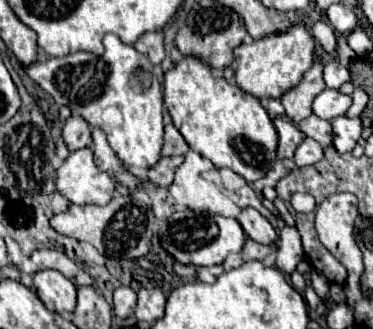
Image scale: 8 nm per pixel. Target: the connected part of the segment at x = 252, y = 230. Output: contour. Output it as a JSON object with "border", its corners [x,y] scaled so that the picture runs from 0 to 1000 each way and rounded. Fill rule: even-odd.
{"border":[[[651,635],[646,684],[651,684],[657,708],[700,745],[743,745],[748,739],[748,714],[732,696],[732,684],[710,660],[700,660],[684,635]]]}

